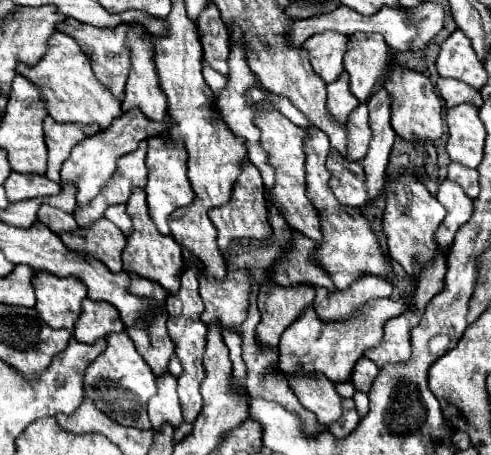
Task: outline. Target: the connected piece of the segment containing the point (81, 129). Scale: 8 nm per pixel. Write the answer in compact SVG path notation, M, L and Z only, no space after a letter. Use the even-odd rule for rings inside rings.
M51 116L45 118L45 144L49 148L49 160L47 160L47 172L45 176L57 184L61 184L61 164L69 158L71 148L83 140L85 136L91 136L99 132L99 124L61 124L55 122Z

